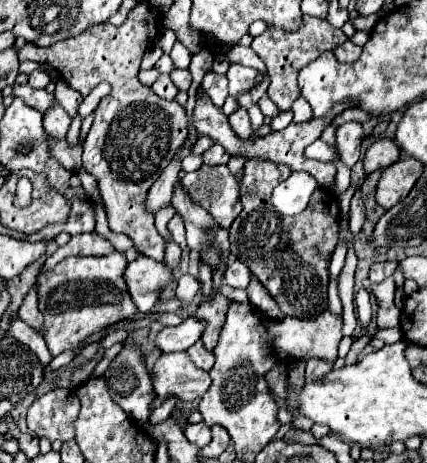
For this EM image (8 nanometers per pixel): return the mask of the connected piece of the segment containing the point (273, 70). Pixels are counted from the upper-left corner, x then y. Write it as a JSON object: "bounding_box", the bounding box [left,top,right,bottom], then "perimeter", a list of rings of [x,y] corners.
{"bounding_box":[252,16,348,110],"perimeter":[[[302,16],[302,24],[294,32],[288,32],[280,26],[268,26],[260,36],[256,36],[252,40],[252,50],[266,64],[266,72],[268,72],[268,78],[270,78],[268,96],[274,100],[274,104],[280,110],[290,110],[294,100],[300,96],[298,82],[296,82],[298,70],[302,66],[306,66],[310,60],[316,60],[322,52],[336,48],[336,46],[344,44],[346,40],[348,38],[344,36],[344,32],[340,28],[334,28],[328,20],[314,18],[314,16]]]}

